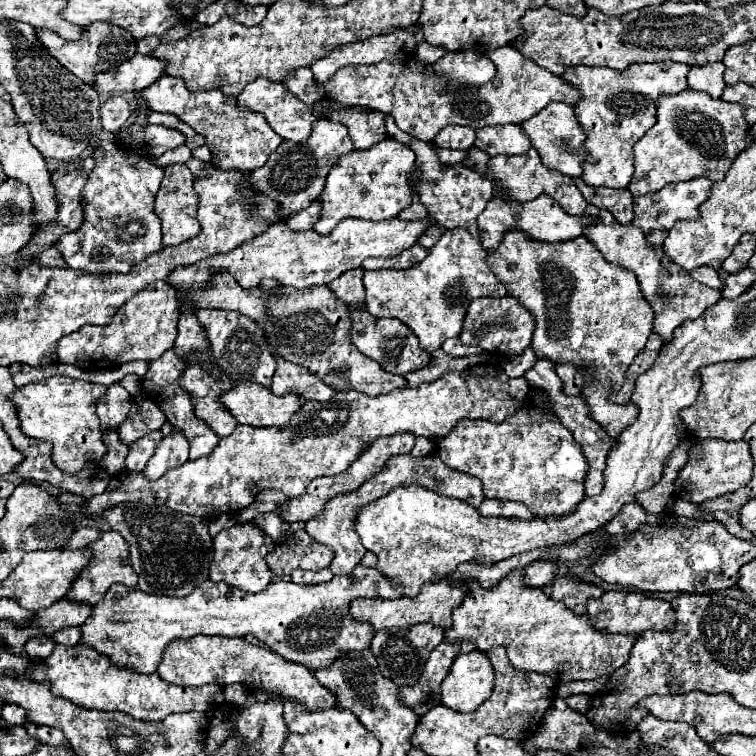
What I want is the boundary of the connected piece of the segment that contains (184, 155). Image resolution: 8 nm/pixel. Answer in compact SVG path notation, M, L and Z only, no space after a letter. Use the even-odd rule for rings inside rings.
M178 146L178 148L174 148L174 150L168 150L168 152L164 152L160 158L156 158L154 162L158 164L158 166L168 166L168 164L172 164L172 162L180 162L180 164L184 164L184 162L188 162L188 158L192 156L192 150L188 148L188 146Z

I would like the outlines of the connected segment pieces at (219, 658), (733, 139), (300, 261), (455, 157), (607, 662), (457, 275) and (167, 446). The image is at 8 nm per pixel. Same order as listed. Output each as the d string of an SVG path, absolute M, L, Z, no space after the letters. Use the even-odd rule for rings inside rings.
M196 636L188 642L172 642L164 652L158 674L162 680L180 686L204 686L218 684L228 686L234 682L260 688L264 692L278 692L298 702L304 702L308 710L324 710L336 706L336 696L324 688L314 674L302 664L288 662L272 650L252 646L244 638L220 638L220 636Z
M688 88L678 94L656 98L656 124L634 146L636 172L628 184L632 196L658 192L666 184L696 176L704 176L712 182L722 180L734 158L748 148L750 126L744 122L742 114L744 108L734 102L714 100L704 92Z
M348 218L340 222L340 226L336 226L328 236L320 236L314 230L294 232L284 222L276 222L266 232L244 242L228 254L218 254L192 266L178 266L168 276L168 284L180 296L188 296L190 292L204 290L218 272L228 272L246 290L256 288L264 278L274 278L292 288L310 288L314 284L330 284L340 274L360 268L366 258L388 258L396 254L400 252L390 252L390 230L386 230L384 222L370 226L370 222L356 222L354 218Z
M438 148L438 154L440 154L440 160L446 162L446 164L456 164L456 162L464 162L466 160L466 154L468 150L442 150Z
M512 570L506 578L502 578L492 588L482 588L478 582L469 582L467 594L462 600L462 606L453 610L453 625L450 630L444 630L446 640L460 640L460 638L472 638L476 642L478 650L486 652L492 646L504 646L508 652L508 660L514 668L546 674L554 680L554 684L570 682L570 680L596 680L604 674L612 674L616 668L624 666L628 660L628 652L632 650L636 638L630 638L626 634L600 634L596 628L590 626L588 616L572 614L562 602L556 602L548 598L540 588L532 588L524 584L524 570Z
M446 230L428 250L428 256L406 270L376 270L364 274L366 306L374 316L394 316L402 320L420 340L420 348L428 354L438 350L444 340L456 338L464 324L468 302L480 296L508 296L506 286L486 264L480 244L468 230Z
M172 432L160 442L156 454L148 460L146 478L156 480L164 472L184 464L186 460L188 460L188 440L180 432Z

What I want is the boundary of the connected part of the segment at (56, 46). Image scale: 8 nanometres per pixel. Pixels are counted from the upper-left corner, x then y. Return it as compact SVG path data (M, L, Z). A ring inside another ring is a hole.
M94 22L92 26L86 28L86 32L82 34L82 38L80 40L74 40L74 42L62 40L58 34L52 34L50 30L42 30L42 28L36 28L36 36L38 36L40 44L66 70L70 70L74 76L78 76L86 84L92 84L92 78L98 72L114 70L116 66L120 66L122 62L126 62L128 58L132 58L136 54L136 40L132 38L132 34L128 34L128 30L122 30L120 26L112 26L108 22Z

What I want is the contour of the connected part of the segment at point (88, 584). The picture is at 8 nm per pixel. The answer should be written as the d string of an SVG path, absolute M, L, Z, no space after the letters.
M112 530L104 532L96 542L88 546L88 550L90 550L90 564L84 566L82 572L72 580L72 588L68 590L68 596L66 596L68 600L72 598L72 602L94 606L104 598L104 594L112 584L124 584L124 586L136 588L136 572L132 570L128 560L128 542L124 542L124 538L118 532L112 532Z

